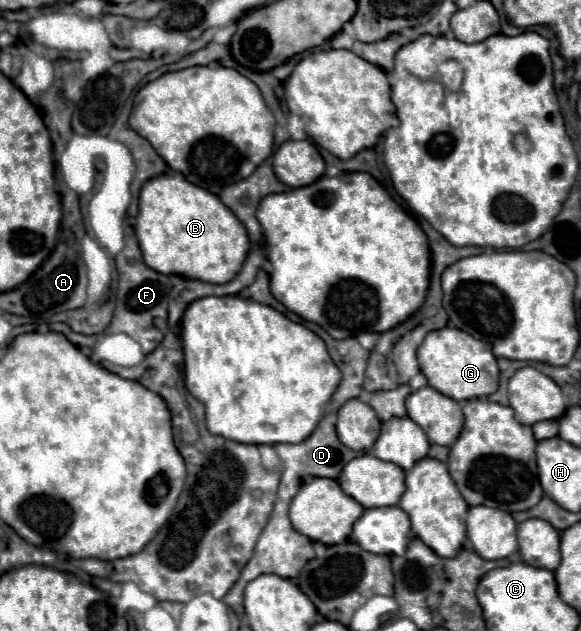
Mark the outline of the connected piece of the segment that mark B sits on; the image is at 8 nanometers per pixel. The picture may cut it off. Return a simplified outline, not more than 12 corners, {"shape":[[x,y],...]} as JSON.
{"shape":[[160,174],[134,232],[148,268],[230,282],[246,228],[212,192]]}

